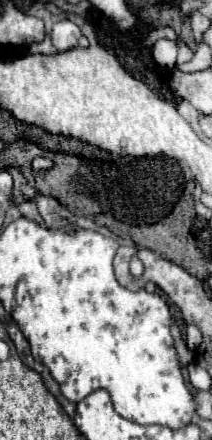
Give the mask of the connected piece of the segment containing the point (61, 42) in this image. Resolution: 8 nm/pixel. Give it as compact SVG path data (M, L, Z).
M60 19L60 21L54 23L50 37L52 37L52 43L58 51L68 51L68 49L78 45L78 39L82 37L82 33L80 33L78 25L74 25L72 21Z

